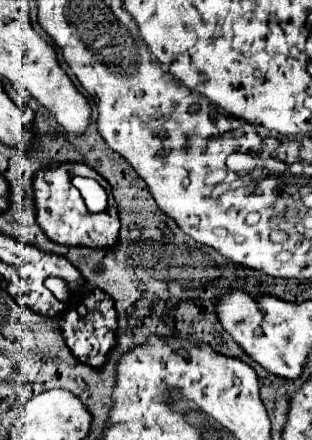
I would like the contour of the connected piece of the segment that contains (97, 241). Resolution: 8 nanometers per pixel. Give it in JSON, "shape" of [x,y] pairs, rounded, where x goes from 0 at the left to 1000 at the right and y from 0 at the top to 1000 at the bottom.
{"shape":[[[199,370],[173,384],[135,384],[109,402],[109,434],[115,434],[115,475],[122,475],[122,507],[141,520],[141,530],[192,557],[237,557],[237,561],[295,561],[295,566],[359,566],[378,557],[378,470],[353,466],[333,484],[288,484],[269,466],[269,452],[256,434],[231,420],[231,402],[301,402],[314,411],[314,398],[263,375],[263,370]]]}

